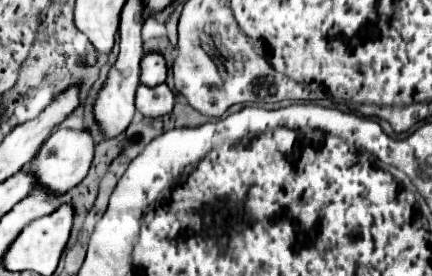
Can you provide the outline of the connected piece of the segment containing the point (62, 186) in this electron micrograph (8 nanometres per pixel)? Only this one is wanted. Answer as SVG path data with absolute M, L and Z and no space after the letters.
M58 128L54 134L50 134L44 140L44 144L36 152L34 160L26 168L34 176L34 190L36 188L46 188L48 194L62 196L86 178L92 158L94 158L94 144L92 144L92 138L86 130Z

